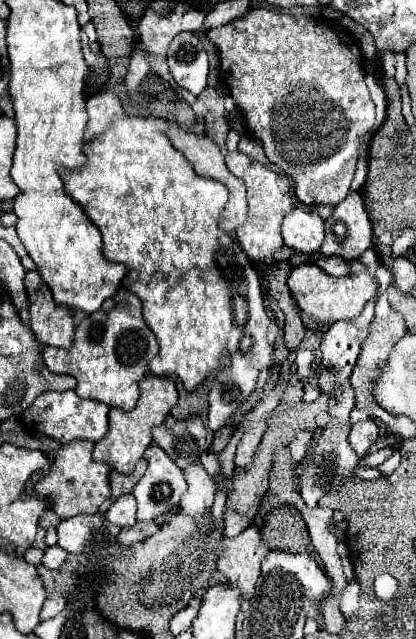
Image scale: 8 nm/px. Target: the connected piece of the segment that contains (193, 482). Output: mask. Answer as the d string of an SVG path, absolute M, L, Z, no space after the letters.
M190 464L184 468L184 476L188 480L188 490L180 500L182 512L194 516L206 514L214 504L216 494L216 482L208 476L202 464Z

